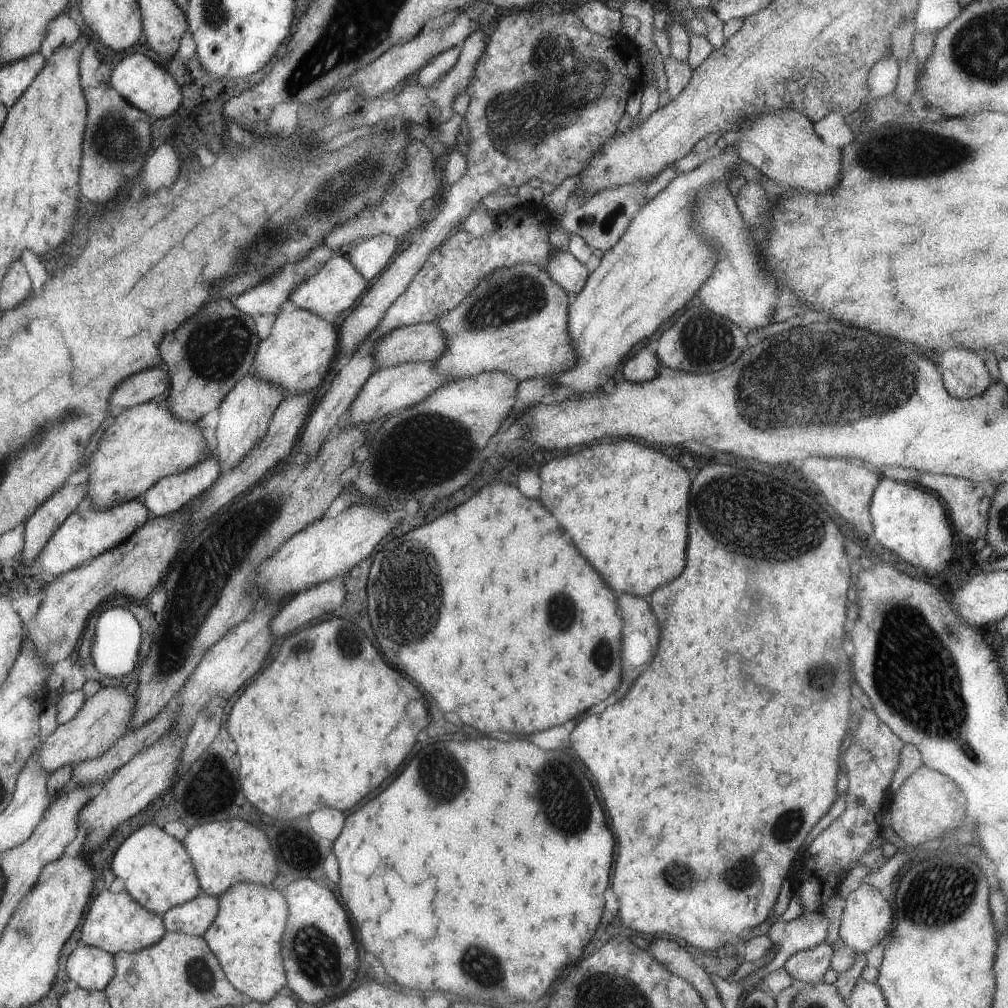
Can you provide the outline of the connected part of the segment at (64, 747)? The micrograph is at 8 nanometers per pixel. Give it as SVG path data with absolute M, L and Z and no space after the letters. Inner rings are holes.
M132 686L130 690L118 687L100 687L100 690L85 699L83 707L78 711L78 714L73 716L72 720L65 722L63 725L58 725L56 730L46 737L46 740L41 744L39 750L40 766L47 772L52 774L58 768L66 764L76 764L80 761L89 761L90 759L102 756L110 747L127 731L130 719L132 718L135 709L135 692Z

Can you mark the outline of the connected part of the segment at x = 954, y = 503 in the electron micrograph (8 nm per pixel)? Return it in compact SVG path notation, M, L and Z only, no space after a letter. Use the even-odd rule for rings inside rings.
M936 473L922 474L915 485L922 489L930 490L936 494L939 500L946 506L949 520L952 528L968 538L976 540L985 538L987 528L989 527L989 510L994 495L997 493L998 485L992 481L974 482L962 477L953 477L952 475L937 475Z

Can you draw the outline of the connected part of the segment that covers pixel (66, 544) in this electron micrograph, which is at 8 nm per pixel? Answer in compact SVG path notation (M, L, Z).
M141 498L132 499L105 511L100 511L92 506L84 512L76 510L66 518L46 543L37 559L37 567L41 568L43 572L56 576L77 569L90 559L100 556L104 551L108 552L126 542L151 517L150 509Z

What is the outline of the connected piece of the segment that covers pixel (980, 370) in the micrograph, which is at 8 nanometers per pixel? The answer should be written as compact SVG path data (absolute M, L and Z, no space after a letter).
M962 347L945 350L937 369L948 394L957 399L985 393L994 382L980 354Z

